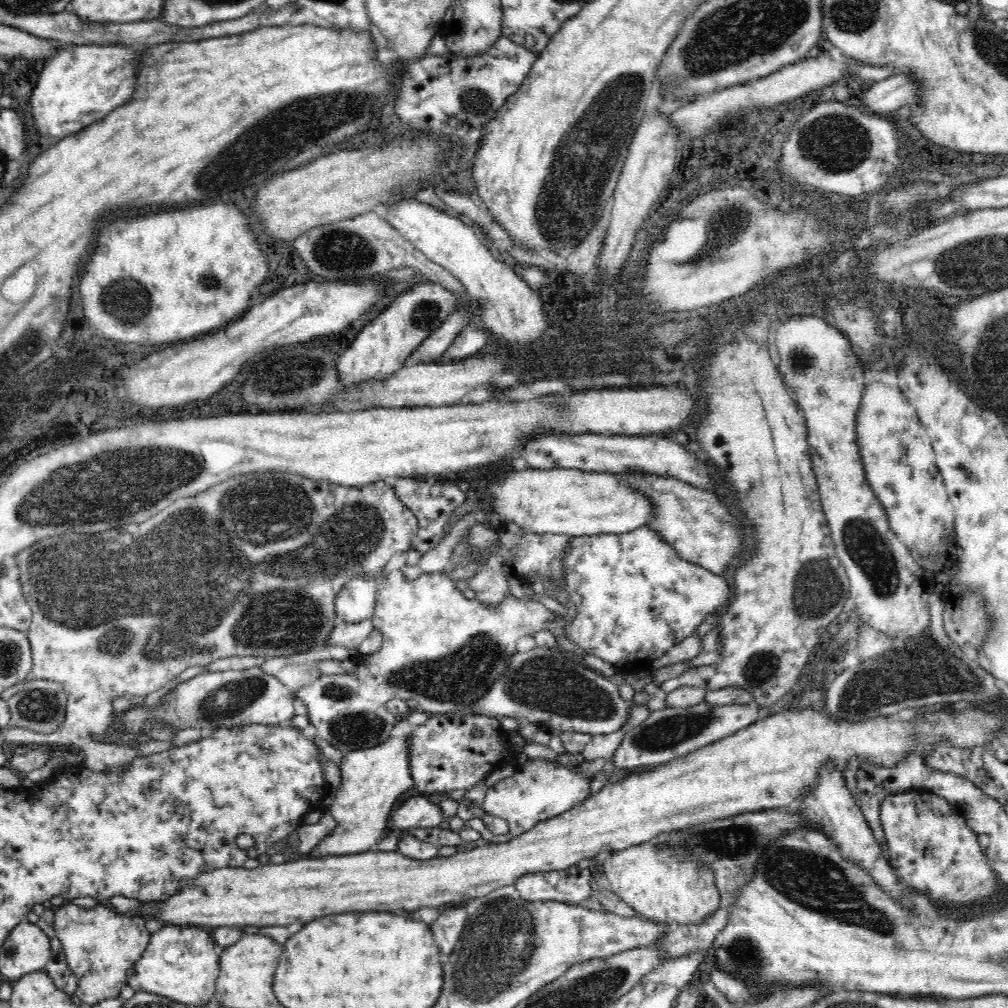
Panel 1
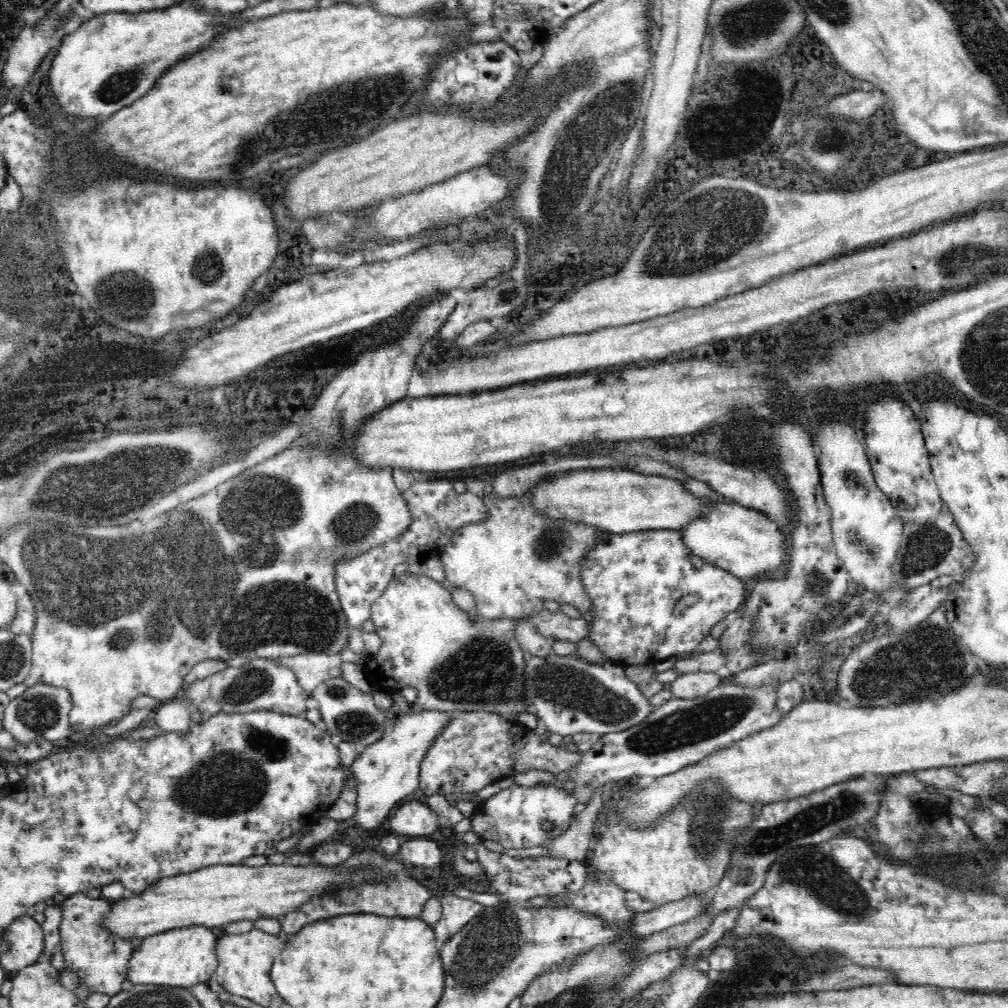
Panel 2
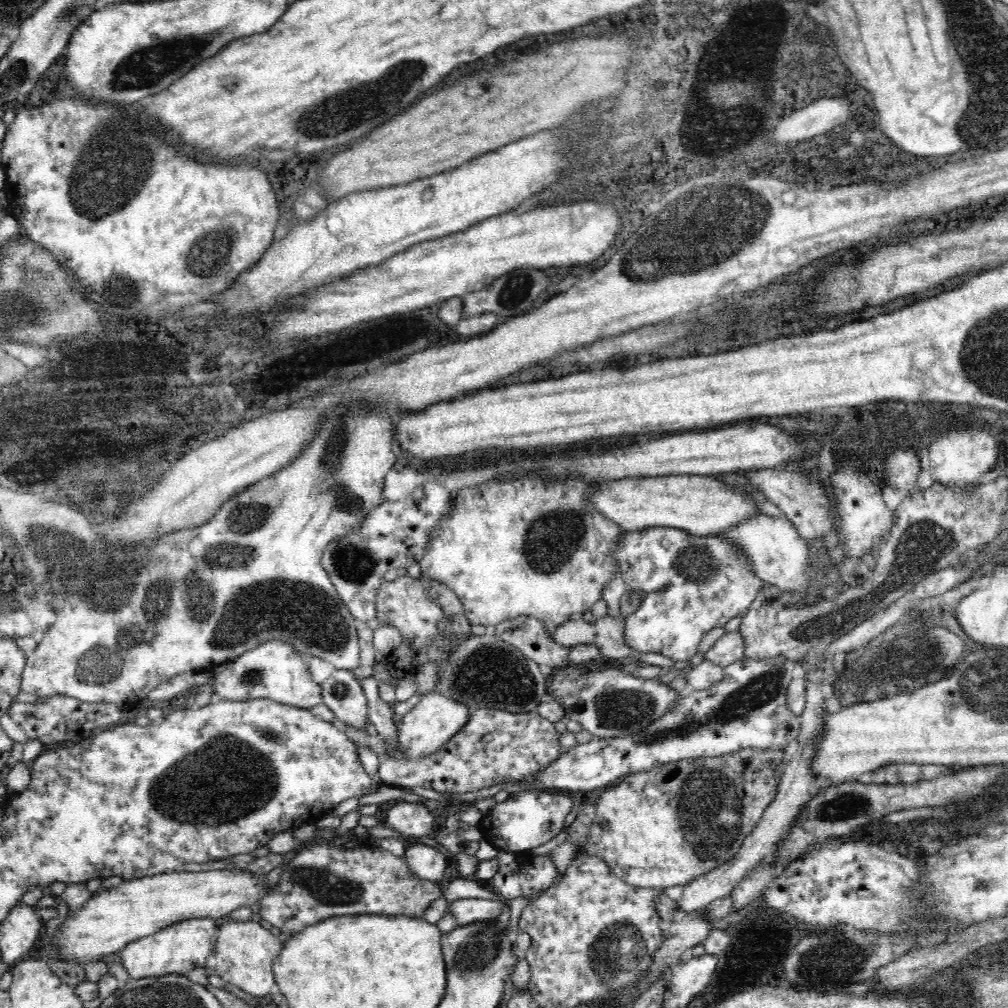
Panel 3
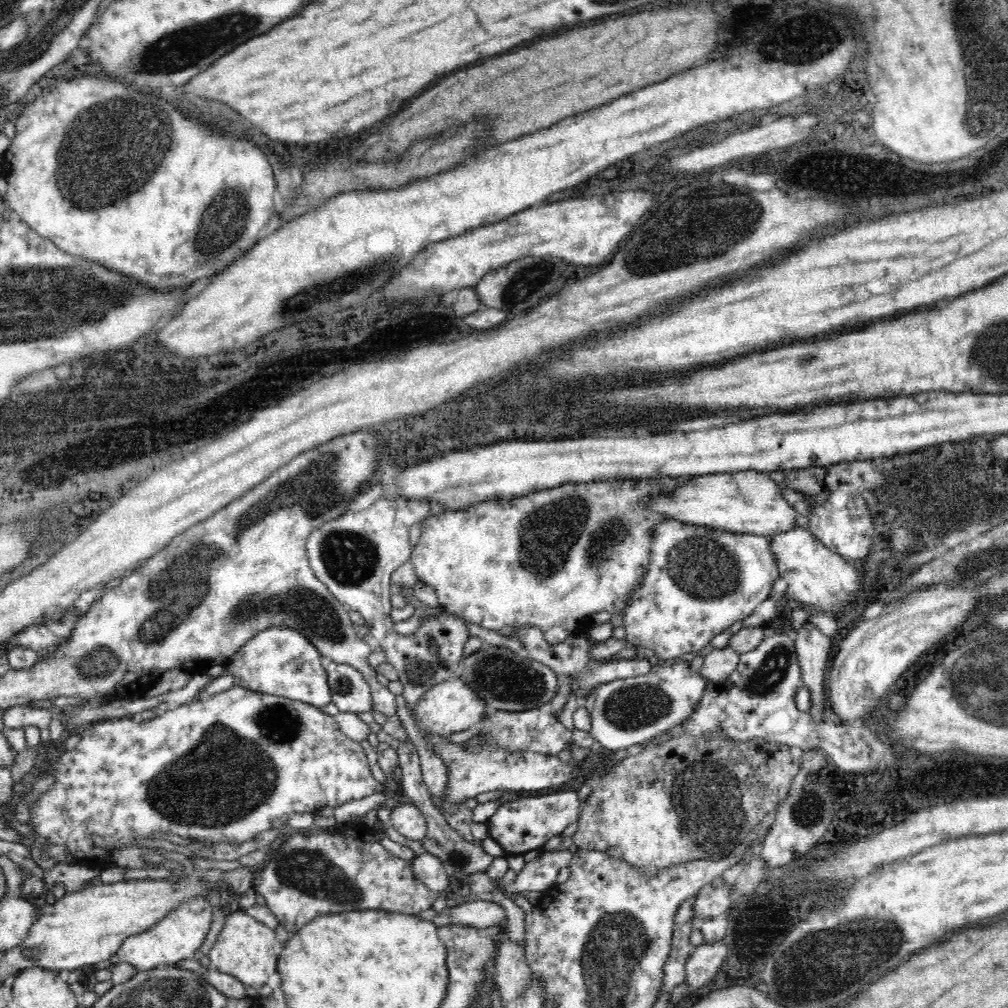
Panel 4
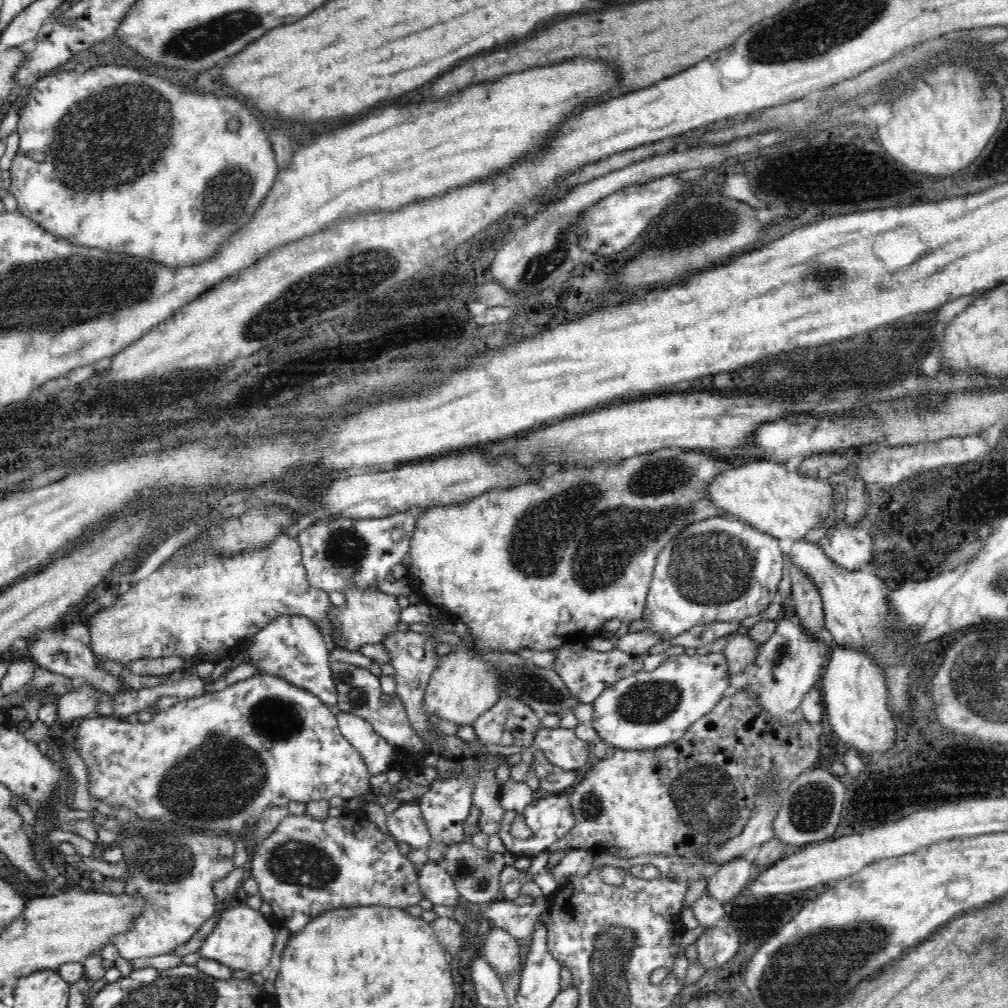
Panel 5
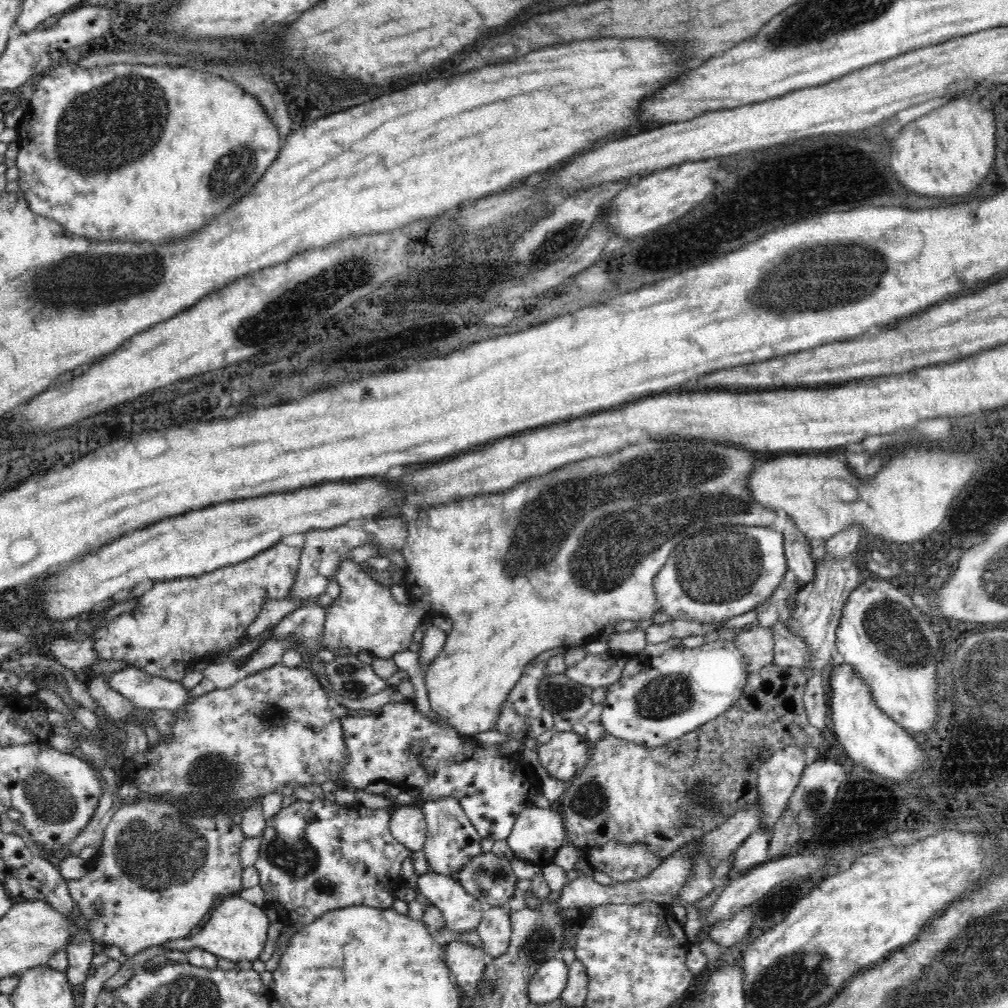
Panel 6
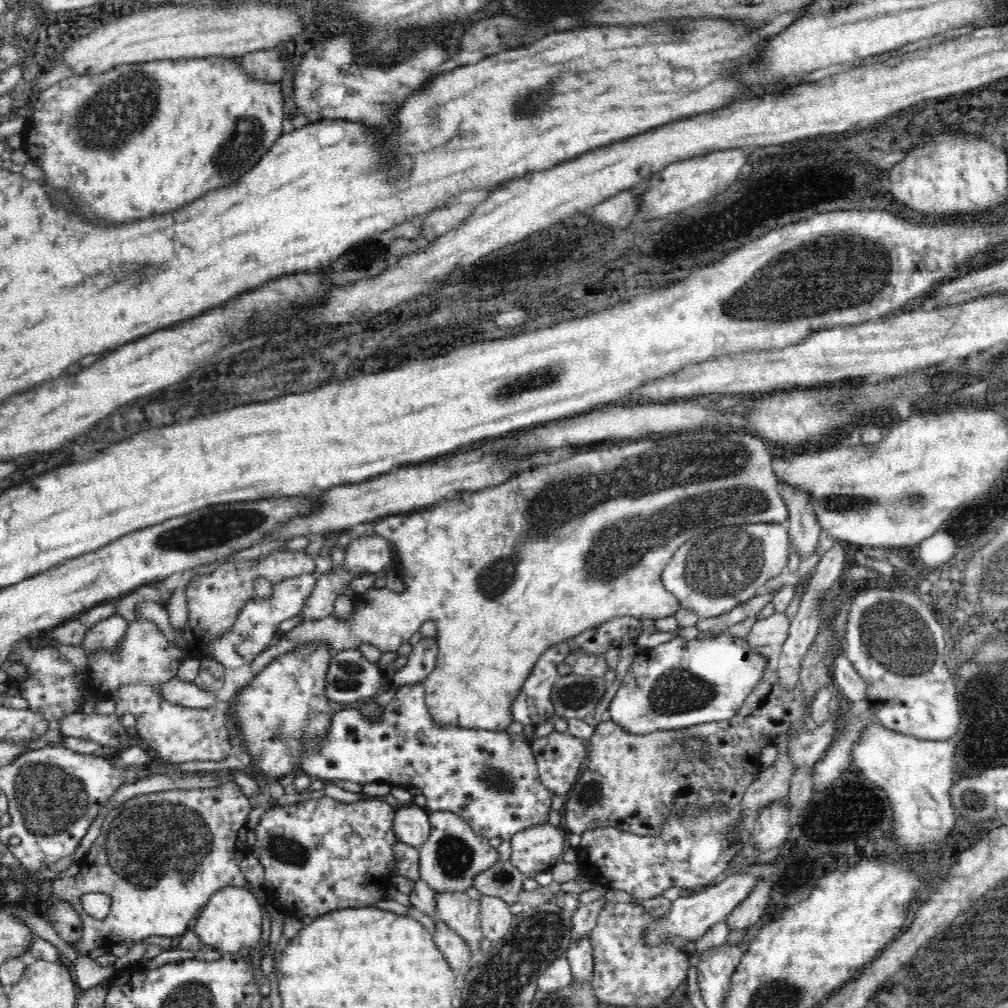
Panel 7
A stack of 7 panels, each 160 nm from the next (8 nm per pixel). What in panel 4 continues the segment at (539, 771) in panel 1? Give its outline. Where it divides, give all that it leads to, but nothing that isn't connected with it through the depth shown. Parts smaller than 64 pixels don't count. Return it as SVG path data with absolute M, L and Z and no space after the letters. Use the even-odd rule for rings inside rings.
M558 791L548 795L514 798L502 803L487 820L490 837L507 855L531 856L540 851L553 836L558 836L569 825L579 820L577 791Z

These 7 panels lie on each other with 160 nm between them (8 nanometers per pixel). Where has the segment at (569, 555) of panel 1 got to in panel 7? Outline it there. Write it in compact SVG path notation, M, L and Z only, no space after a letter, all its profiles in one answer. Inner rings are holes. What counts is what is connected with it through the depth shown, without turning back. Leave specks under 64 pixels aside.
M778 522L721 526L703 535L696 535L680 545L663 570L661 581L677 598L680 609L694 610L700 618L720 616L758 594L758 588L776 578L788 564L791 544L788 530Z

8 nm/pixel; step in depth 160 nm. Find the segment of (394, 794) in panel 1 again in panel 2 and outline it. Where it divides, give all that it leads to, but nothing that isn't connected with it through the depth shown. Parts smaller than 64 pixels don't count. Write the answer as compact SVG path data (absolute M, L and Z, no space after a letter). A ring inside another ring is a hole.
M451 711L400 714L391 734L384 734L380 740L363 748L356 757L350 766L357 782L356 811L352 818L364 834L380 828L380 824L390 816L390 810L419 787L421 760L424 760L432 741L450 719Z

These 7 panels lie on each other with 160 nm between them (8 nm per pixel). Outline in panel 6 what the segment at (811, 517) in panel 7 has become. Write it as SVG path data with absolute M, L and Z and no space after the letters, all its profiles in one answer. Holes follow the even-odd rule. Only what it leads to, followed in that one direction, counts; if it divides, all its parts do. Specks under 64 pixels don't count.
M791 516L787 517L782 533L787 567L794 572L798 589L802 589L806 584L815 582L815 561L811 553L815 542L807 540L807 536L798 530Z

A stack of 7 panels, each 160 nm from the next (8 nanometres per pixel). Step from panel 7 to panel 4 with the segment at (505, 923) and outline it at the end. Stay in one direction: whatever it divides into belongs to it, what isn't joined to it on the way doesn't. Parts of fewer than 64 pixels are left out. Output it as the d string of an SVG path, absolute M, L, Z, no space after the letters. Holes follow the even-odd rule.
M503 939L499 946L496 946L496 956L491 963L492 978L495 980L504 1003L512 1002L516 998L520 998L522 994L527 992L533 977L531 976L531 968L525 959L525 945L518 945L516 941L511 939Z

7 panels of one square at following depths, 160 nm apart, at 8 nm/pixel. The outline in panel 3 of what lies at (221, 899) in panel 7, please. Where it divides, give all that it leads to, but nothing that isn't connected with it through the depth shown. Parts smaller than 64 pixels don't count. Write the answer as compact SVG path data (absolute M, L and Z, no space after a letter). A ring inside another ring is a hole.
M229 919L218 928L214 943L215 970L224 981L256 998L268 996L272 992L271 988L276 984L273 964L284 946L278 936L252 920L236 922Z

